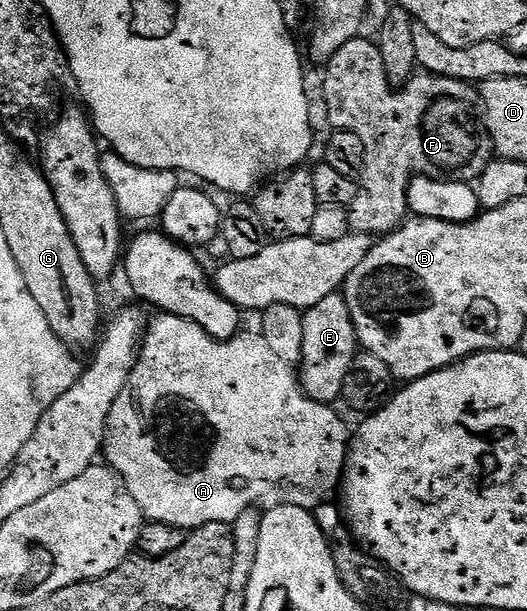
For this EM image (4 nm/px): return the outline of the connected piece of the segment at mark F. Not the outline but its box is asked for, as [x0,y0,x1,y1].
[323,37,494,237]

